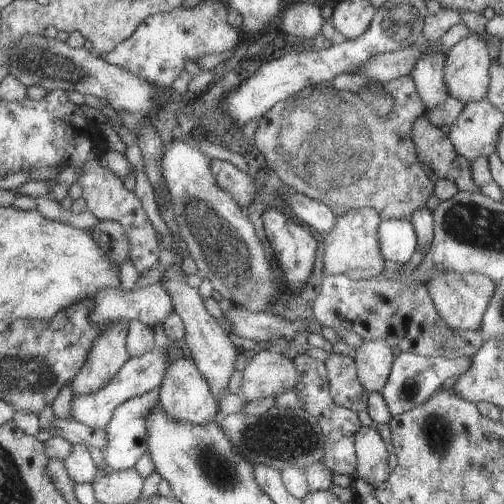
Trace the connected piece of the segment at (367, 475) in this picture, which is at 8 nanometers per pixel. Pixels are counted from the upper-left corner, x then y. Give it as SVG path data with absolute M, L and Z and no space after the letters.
M361 426L355 436L358 466L354 479L362 478L366 484L376 487L388 478L388 452L386 444L372 426Z

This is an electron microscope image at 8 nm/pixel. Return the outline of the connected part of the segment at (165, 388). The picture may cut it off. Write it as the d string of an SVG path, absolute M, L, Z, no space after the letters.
M172 340L172 346L165 348L168 354L168 373L164 376L163 383L160 384L160 405L164 412L168 412L170 420L176 422L190 422L204 426L208 422L216 419L219 412L219 405L216 397L212 396L211 387L206 377L200 372L193 358L186 358L184 352L176 346L178 341Z

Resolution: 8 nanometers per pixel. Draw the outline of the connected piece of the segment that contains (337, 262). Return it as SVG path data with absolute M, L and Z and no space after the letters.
M370 206L350 209L336 222L324 236L323 273L325 276L346 274L352 279L372 278L382 274L388 263L380 252L379 226L382 218L376 209Z

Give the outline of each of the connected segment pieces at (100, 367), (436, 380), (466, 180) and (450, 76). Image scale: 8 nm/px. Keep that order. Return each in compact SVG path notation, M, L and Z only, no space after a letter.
M118 320L96 340L86 366L73 382L74 397L106 388L106 384L116 378L130 357L127 350L128 331L129 322Z
M410 352L400 353L391 368L391 376L382 390L390 416L396 416L420 406L436 392L436 388L440 388L444 380L448 380L452 376L459 377L470 366L472 366L471 357L448 359L438 356L420 356Z
M424 114L414 120L411 137L421 162L439 179L452 180L460 191L480 192L472 178L471 160L460 156L450 137L440 127L432 126Z
M475 33L460 39L446 53L446 80L450 96L464 103L478 102L491 86L491 64L486 40Z

